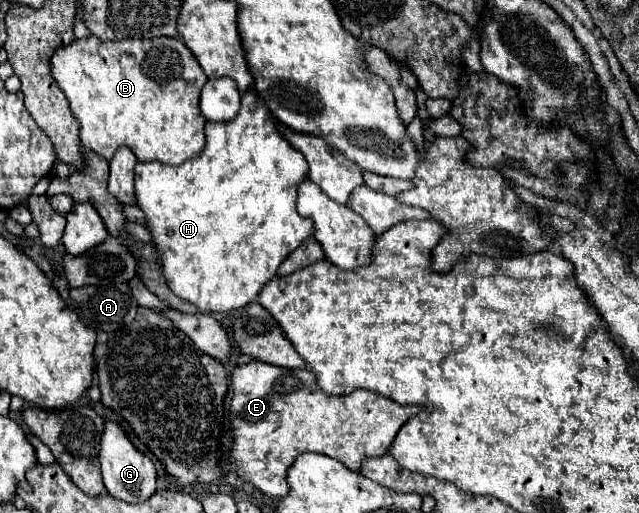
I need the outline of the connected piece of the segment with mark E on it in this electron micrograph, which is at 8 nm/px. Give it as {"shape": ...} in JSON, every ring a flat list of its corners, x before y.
{"shape":[[250,361,246,365,238,365,232,369,230,375,234,399,234,423,232,423,232,445,230,445,230,461,236,465,236,475,246,483,252,483,258,491,270,497,284,497,288,493,286,485,286,471,294,463,300,453,324,453,328,457,338,459,350,471,360,469,360,461,364,457,380,457,388,451,390,443,394,441,400,427,416,415,422,407,420,405,398,405,388,397,382,397,372,391,356,389,350,395,326,395,312,371,308,369,284,369,268,363]]}

